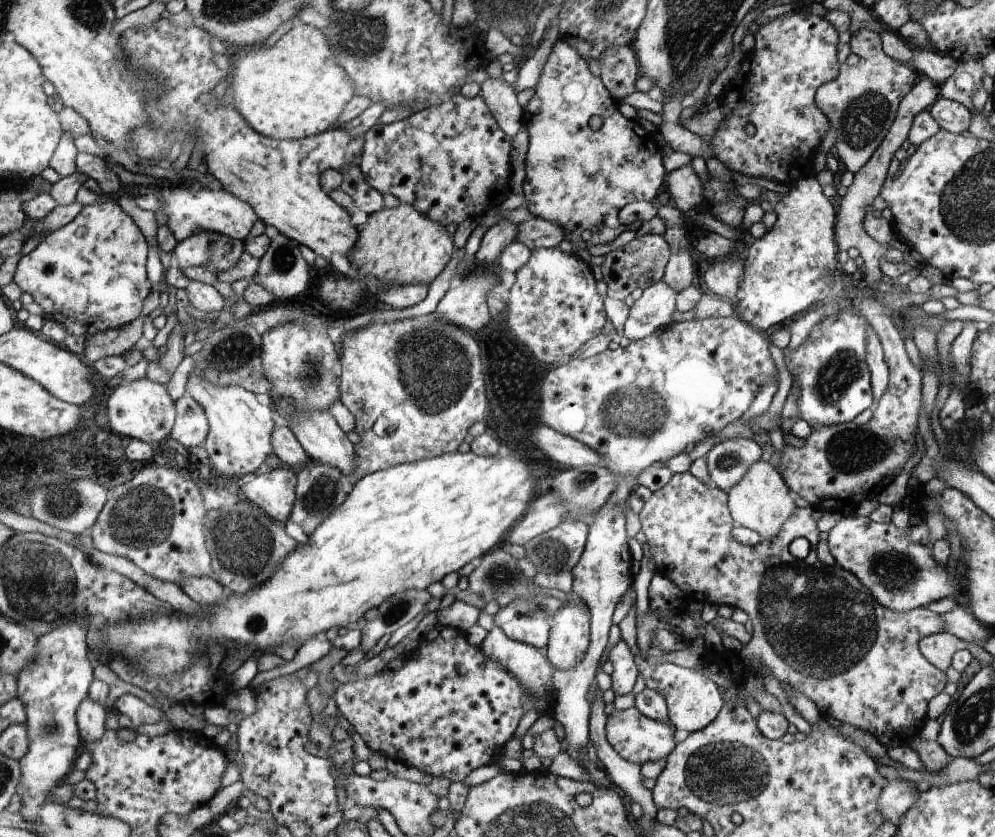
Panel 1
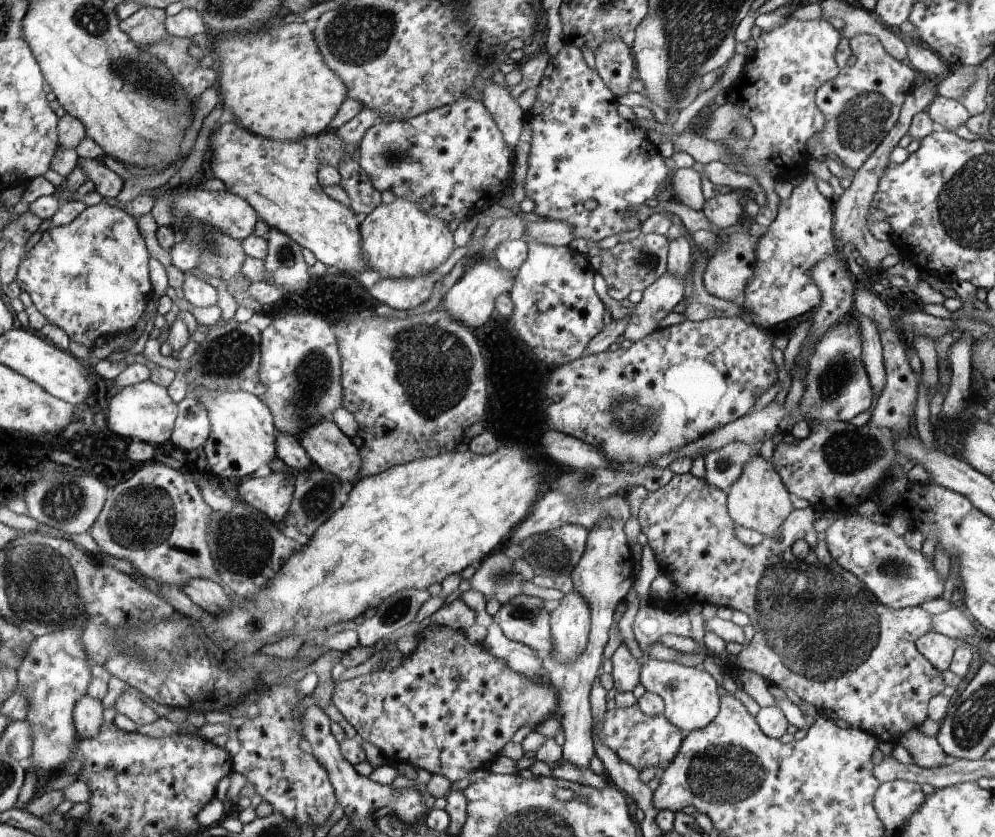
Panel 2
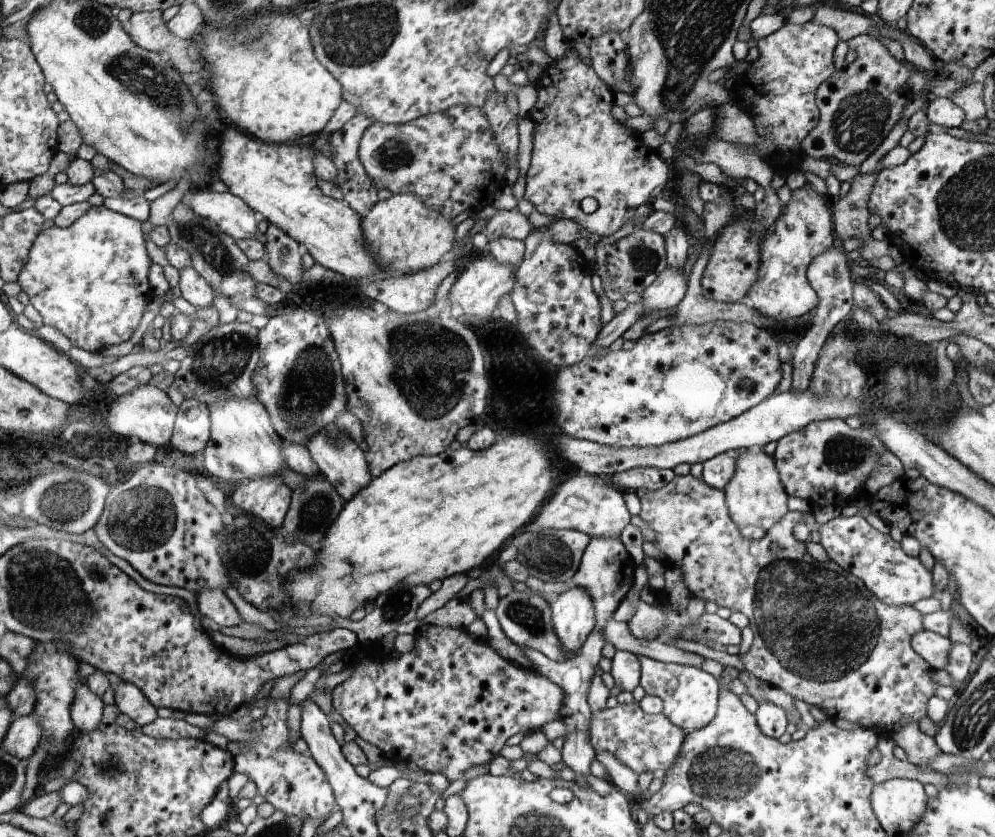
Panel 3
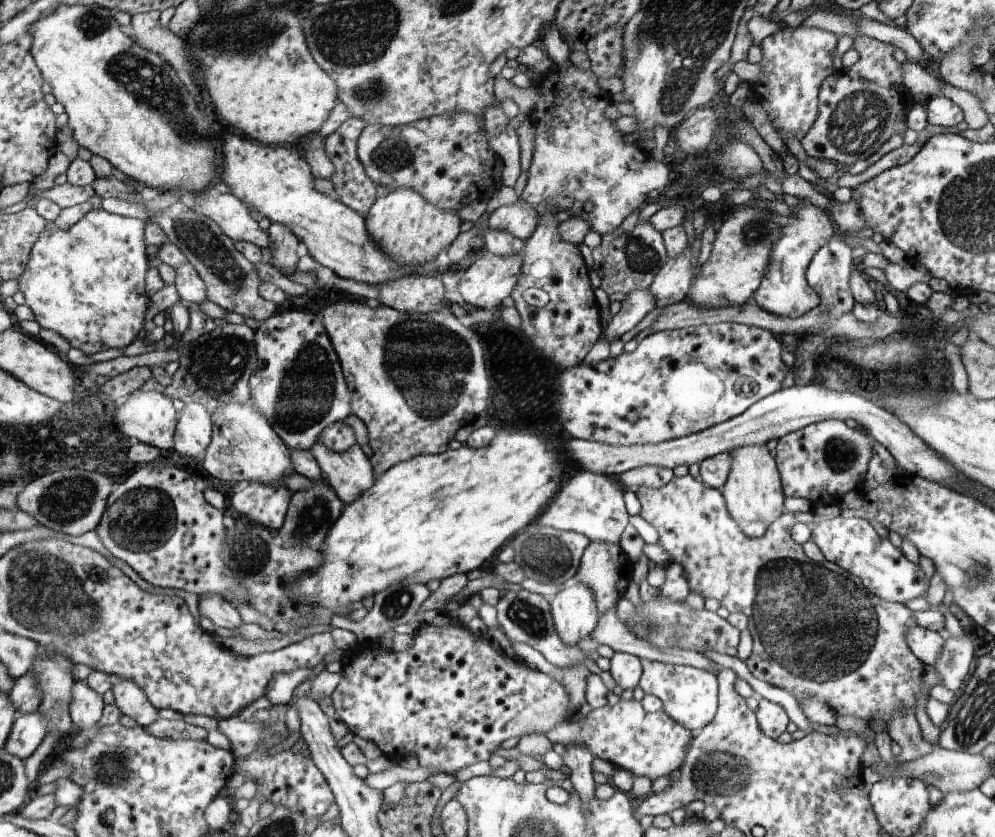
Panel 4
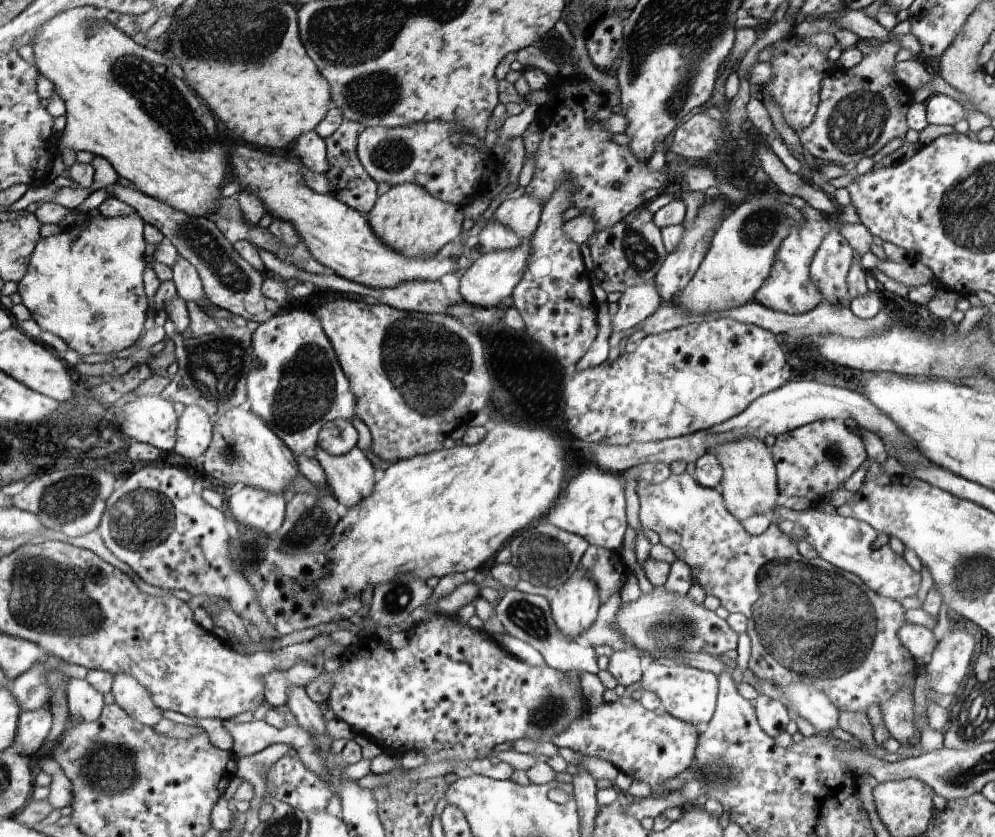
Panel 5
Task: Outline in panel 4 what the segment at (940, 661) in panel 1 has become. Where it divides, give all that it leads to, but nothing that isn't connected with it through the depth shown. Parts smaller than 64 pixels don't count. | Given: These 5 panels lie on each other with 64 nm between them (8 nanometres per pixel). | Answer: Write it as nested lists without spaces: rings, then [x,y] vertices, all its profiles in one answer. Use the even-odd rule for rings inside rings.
[[[909,628],[909,632],[905,634],[907,646],[909,650],[925,664],[925,666],[933,666],[939,658],[939,652],[945,644],[945,636],[939,632],[931,632],[925,628]]]

